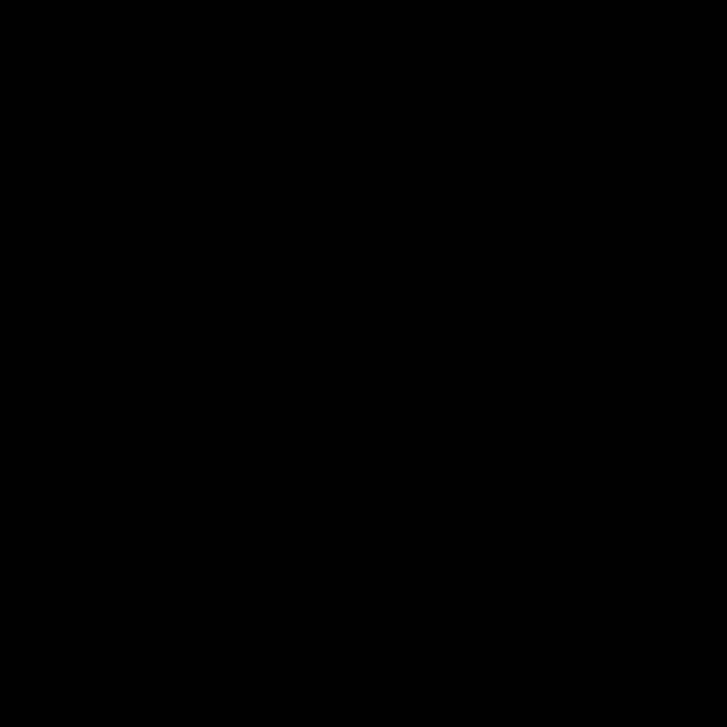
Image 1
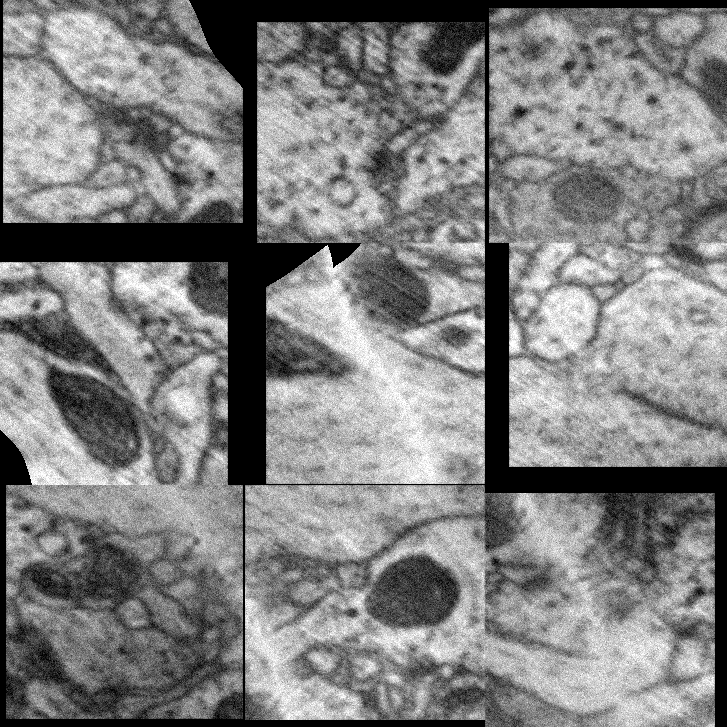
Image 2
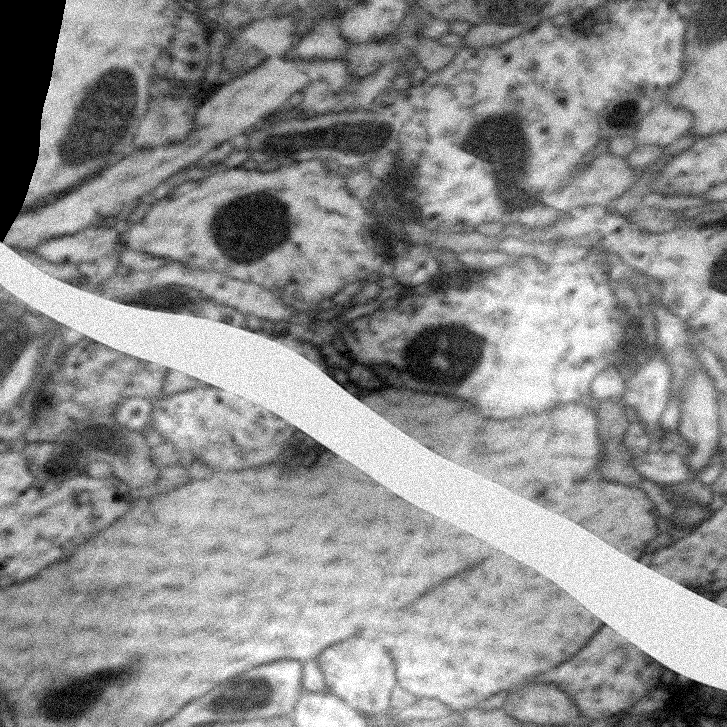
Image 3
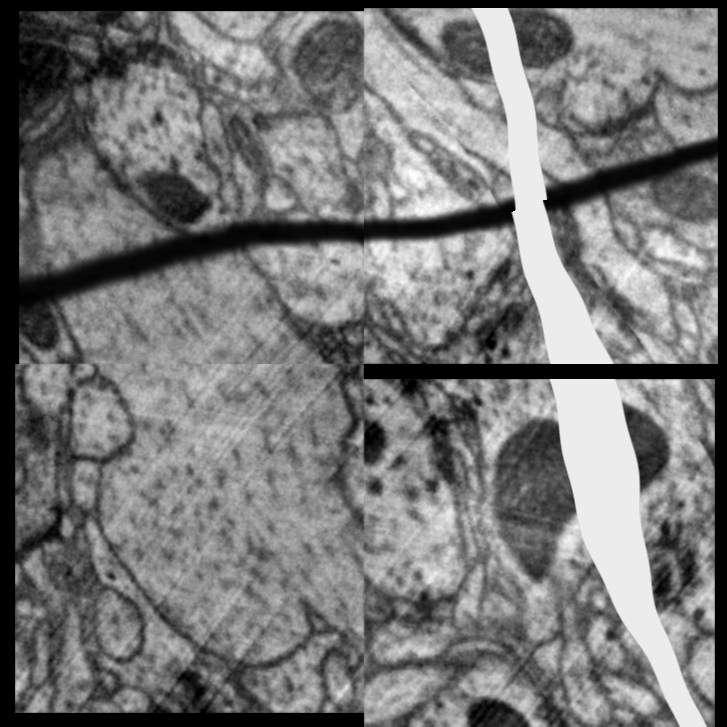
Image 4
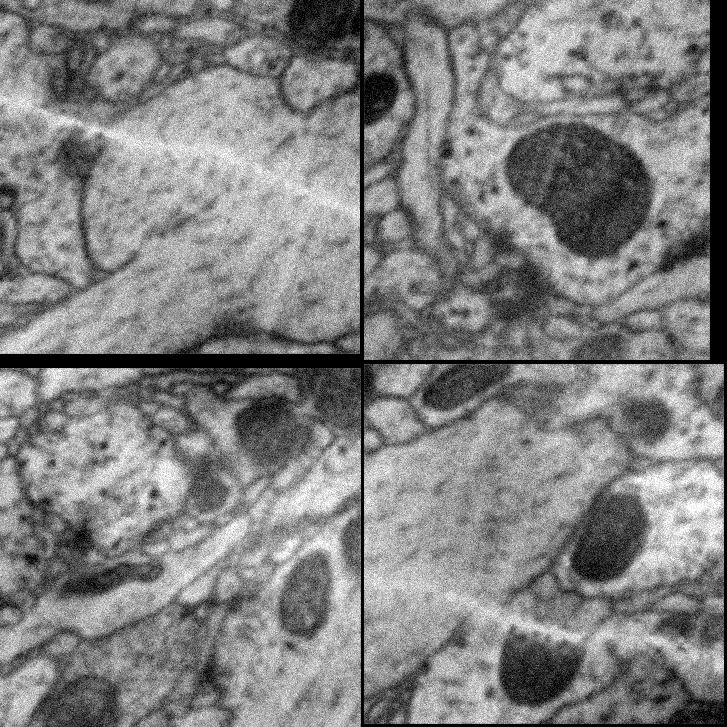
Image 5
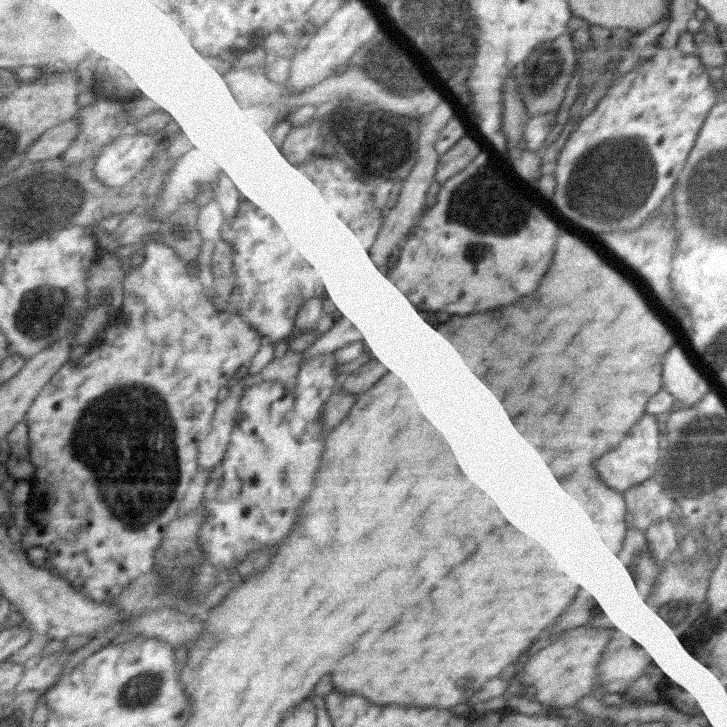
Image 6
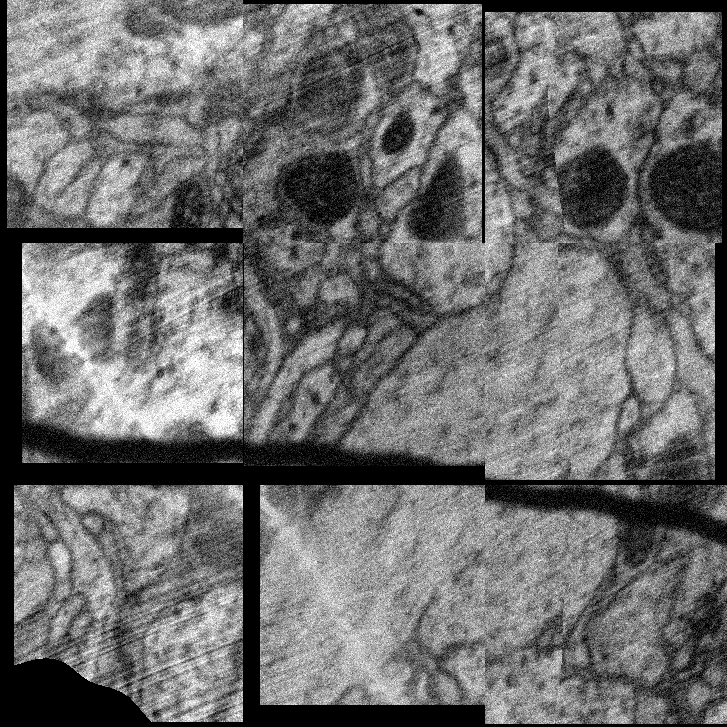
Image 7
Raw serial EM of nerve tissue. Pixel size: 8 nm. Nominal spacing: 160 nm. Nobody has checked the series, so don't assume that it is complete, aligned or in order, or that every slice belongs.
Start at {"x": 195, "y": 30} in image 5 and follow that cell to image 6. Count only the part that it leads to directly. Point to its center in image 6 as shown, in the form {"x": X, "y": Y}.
{"x": 660, "y": 535}

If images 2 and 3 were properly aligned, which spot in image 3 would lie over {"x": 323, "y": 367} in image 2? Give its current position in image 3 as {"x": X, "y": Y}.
{"x": 117, "y": 674}

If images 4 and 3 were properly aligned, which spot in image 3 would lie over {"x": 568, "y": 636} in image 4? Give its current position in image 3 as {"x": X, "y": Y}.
{"x": 661, "y": 181}

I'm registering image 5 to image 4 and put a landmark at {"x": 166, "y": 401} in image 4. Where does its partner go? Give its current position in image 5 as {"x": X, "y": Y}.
{"x": 326, "y": 147}

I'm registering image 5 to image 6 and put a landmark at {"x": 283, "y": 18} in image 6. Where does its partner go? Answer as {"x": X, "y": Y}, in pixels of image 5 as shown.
{"x": 274, "y": 575}

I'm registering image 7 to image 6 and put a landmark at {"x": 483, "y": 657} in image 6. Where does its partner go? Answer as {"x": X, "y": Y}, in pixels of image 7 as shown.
{"x": 553, "y": 590}

